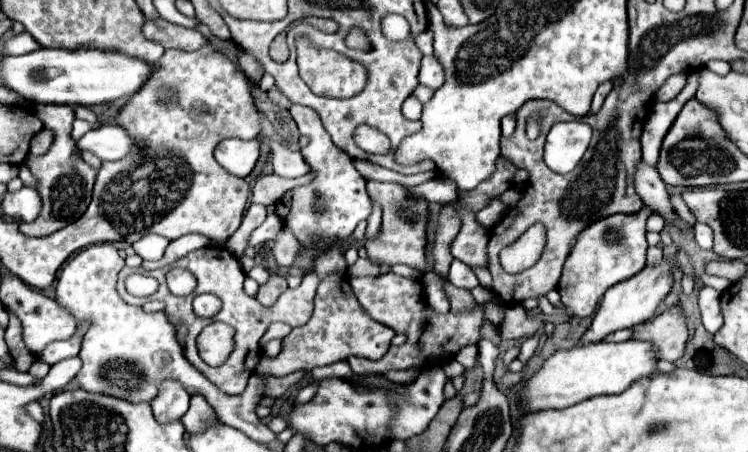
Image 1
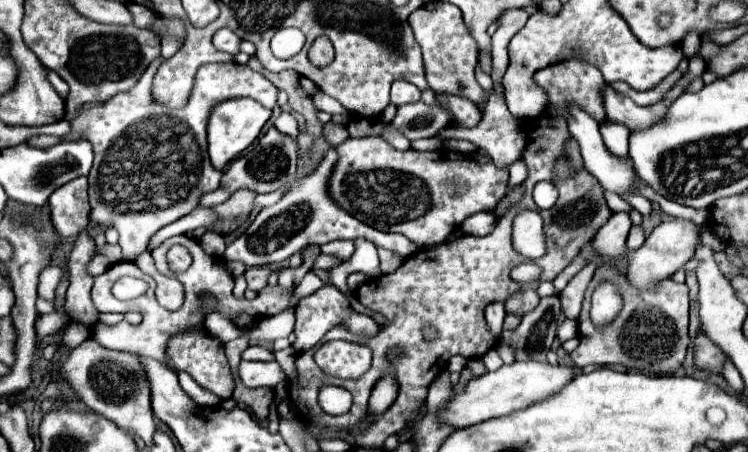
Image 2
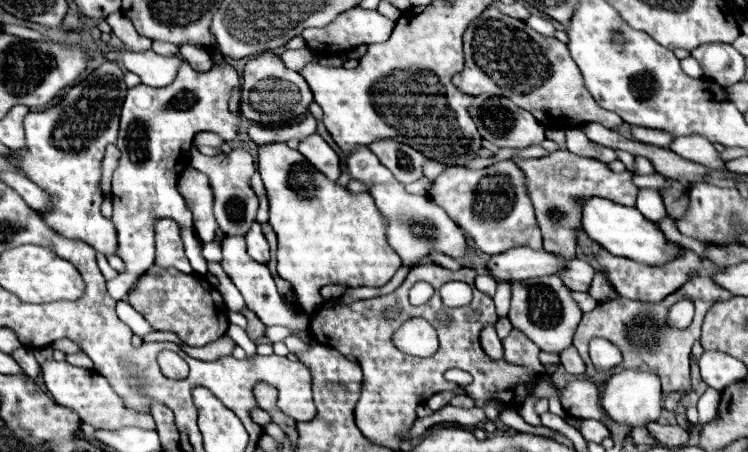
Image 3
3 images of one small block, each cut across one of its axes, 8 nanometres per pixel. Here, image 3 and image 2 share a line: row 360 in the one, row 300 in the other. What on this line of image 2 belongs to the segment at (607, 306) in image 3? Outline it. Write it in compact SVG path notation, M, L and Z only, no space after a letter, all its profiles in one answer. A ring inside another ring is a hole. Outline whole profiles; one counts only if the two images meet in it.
M604 264L596 270L582 304L582 312L578 318L578 338L580 346L570 354L578 368L588 364L598 366L612 366L622 364L628 370L638 370L644 374L670 374L682 366L686 348L690 344L688 338L688 286L678 284L674 280L664 280L656 290L636 290L628 284L628 280L616 272L612 264ZM612 282L620 296L624 296L624 306L618 318L602 330L594 330L592 334L592 320L590 320L590 296L592 290L602 284Z

